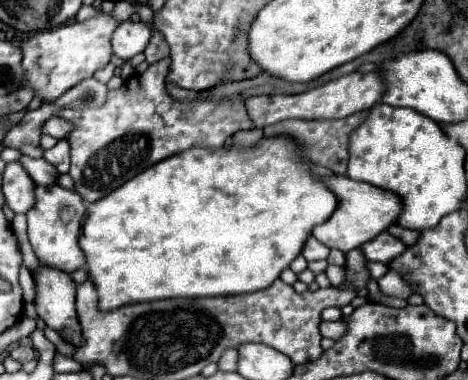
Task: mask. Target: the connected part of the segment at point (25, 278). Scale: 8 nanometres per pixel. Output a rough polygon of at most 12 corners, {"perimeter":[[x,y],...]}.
{"perimeter":[[24,264],[19,282],[25,303],[34,301],[35,283]]}

